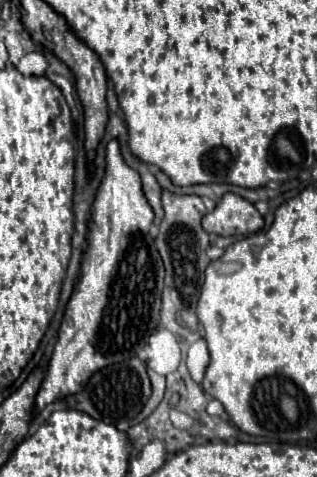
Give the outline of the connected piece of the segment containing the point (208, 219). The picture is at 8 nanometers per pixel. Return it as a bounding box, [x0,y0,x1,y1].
[203,192,263,236]

